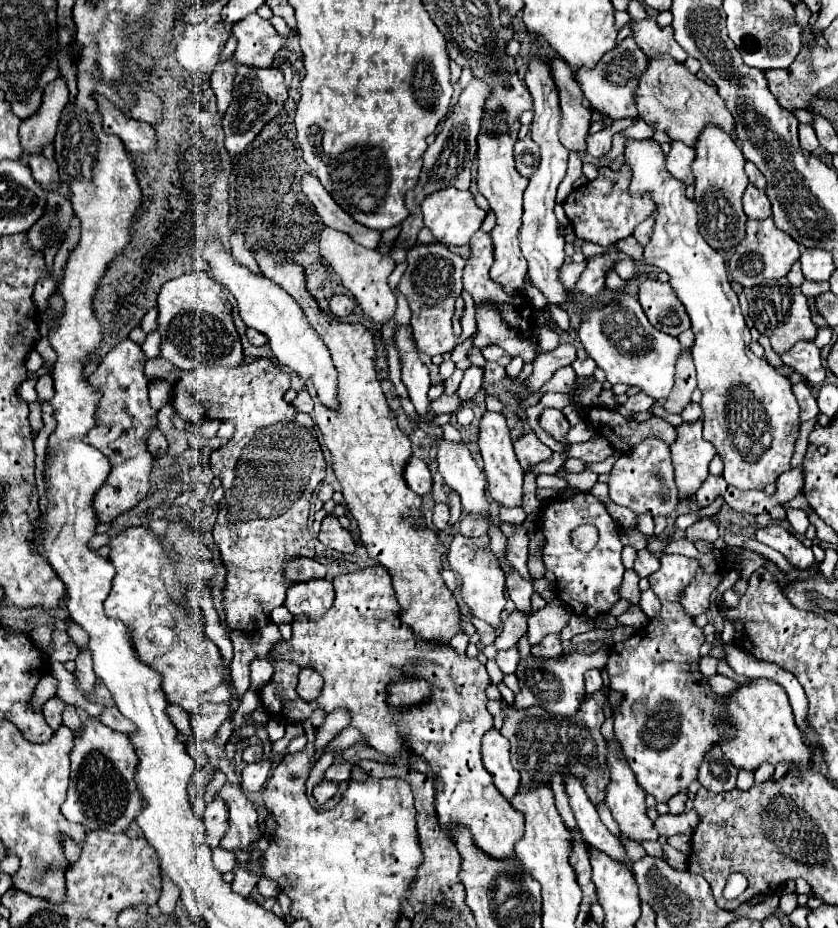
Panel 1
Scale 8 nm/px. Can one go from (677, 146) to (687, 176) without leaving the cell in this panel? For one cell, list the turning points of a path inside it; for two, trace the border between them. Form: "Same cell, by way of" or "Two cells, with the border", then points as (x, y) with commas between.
Same cell, by way of (680, 161)

